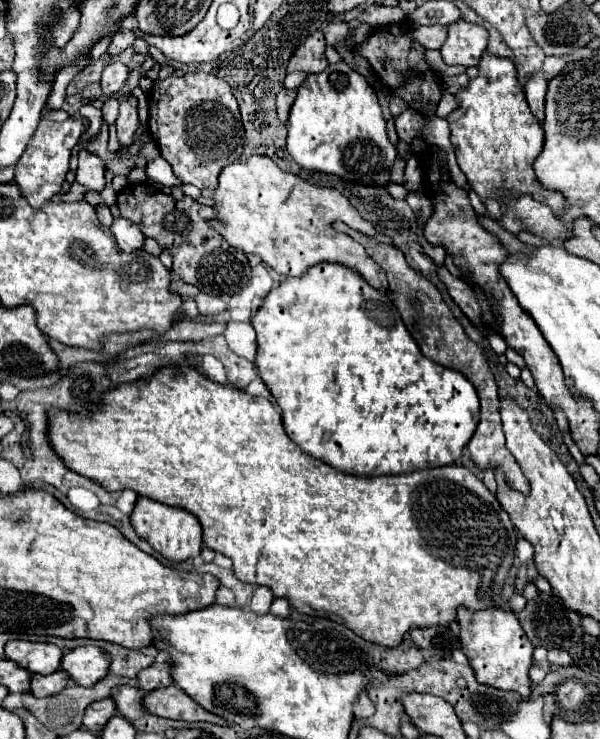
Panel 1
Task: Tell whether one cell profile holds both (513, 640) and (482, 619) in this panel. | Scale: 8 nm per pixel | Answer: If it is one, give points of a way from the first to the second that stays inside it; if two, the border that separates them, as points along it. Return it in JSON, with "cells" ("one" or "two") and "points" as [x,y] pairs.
{"cells":"one","points":[[514,642],[494,640]]}

